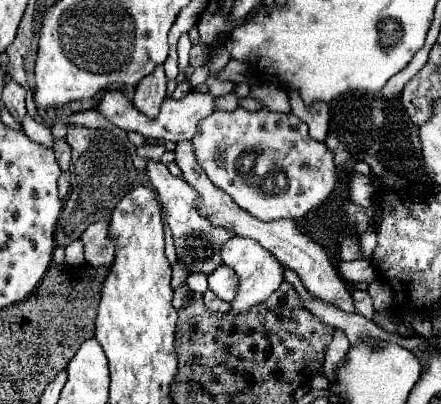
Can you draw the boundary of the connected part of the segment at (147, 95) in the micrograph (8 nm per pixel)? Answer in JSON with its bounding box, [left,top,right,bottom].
[134,66,166,118]

